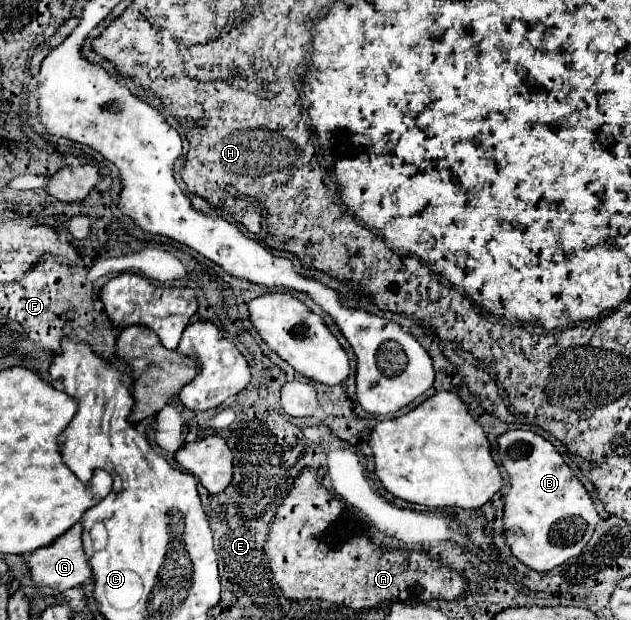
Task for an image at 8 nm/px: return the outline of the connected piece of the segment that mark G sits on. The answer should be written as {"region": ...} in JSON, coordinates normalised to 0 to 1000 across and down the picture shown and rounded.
{"region":[[[128,845],[106,855],[97,868],[90,868],[90,874],[84,881],[74,881],[71,887],[55,887],[52,894],[46,894],[40,900],[40,910],[46,916],[52,945],[74,955],[68,961],[90,961],[100,952],[132,945],[144,932],[144,919],[141,919],[141,910],[135,906],[135,890],[128,881]]]}

